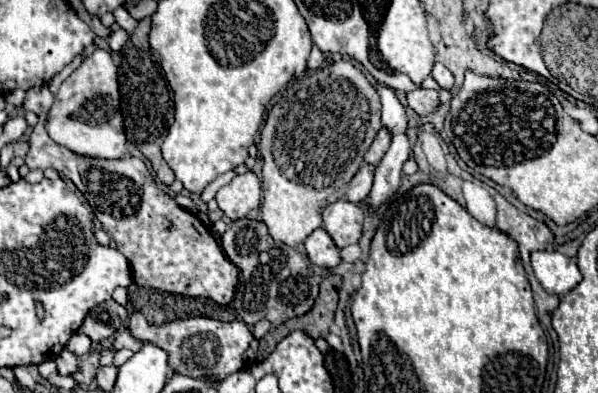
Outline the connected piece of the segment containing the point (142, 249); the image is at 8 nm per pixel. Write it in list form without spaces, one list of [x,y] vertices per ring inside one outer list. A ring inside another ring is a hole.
[[[48,85],[26,89],[22,109],[40,115],[40,121],[30,135],[30,151],[26,155],[28,169],[44,171],[52,167],[84,193],[94,215],[104,225],[106,233],[116,241],[116,249],[130,261],[136,285],[186,297],[206,297],[218,305],[228,305],[238,283],[238,269],[224,255],[218,239],[210,235],[196,215],[176,205],[174,197],[156,185],[142,159],[90,159],[70,153],[66,147],[54,143],[44,129],[44,119],[52,101],[54,97]]]

